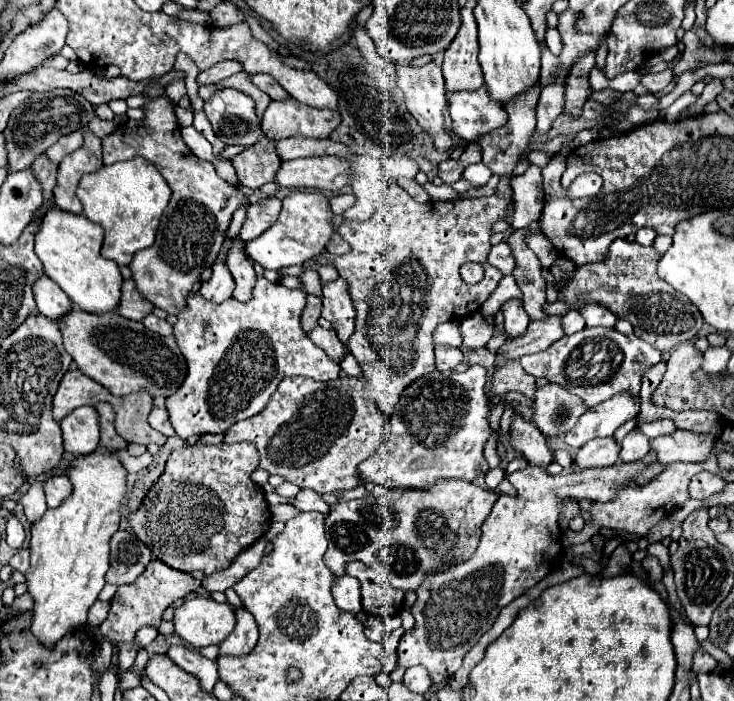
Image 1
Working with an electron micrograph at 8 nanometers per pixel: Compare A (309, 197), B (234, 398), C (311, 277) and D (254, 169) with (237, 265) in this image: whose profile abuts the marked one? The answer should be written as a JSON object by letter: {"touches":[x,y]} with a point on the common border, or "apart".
{"A":{"touches":[245,254]},"B":{"touches":[251,293]},"C":"apart","D":"apart"}

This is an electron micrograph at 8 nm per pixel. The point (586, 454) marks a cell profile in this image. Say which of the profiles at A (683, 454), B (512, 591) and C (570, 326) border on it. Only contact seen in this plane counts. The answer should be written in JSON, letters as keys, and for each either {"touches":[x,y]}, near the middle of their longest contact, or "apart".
{"A":"apart","B":{"touches":[597,467]},"C":"apart"}

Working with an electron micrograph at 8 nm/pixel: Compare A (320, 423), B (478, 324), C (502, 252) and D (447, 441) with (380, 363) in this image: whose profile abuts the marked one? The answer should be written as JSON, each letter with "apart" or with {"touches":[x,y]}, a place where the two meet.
{"A":{"touches":[384,417]},"B":{"touches":[470,315]},"C":{"touches":[492,264]},"D":{"touches":[404,389]}}

